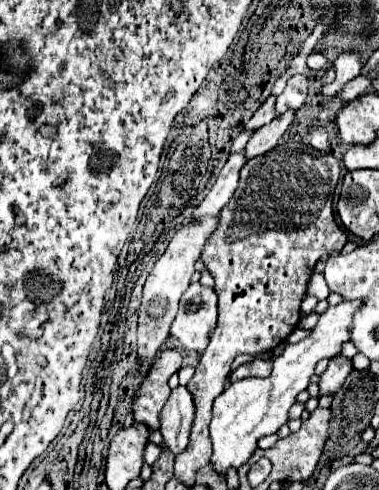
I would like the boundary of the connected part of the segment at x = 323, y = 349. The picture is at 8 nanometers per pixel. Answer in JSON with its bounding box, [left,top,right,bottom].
[209,301,361,473]

